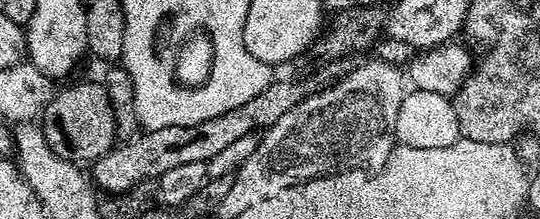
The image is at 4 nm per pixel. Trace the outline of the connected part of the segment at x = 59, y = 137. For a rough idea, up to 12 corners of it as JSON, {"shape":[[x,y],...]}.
{"shape":[[100,80],[52,100],[39,124],[59,159],[97,161],[118,140]]}

